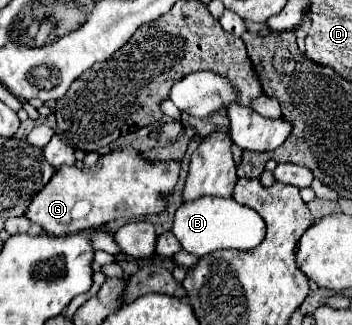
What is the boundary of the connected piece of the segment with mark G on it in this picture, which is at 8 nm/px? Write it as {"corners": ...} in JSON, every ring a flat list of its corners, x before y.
{"corners":[[116,149,98,159,94,167,62,167,54,173,50,183,32,199,32,205,26,211,26,217,32,223,38,223,50,235,72,235,82,229,98,229,114,219,134,219,144,215,158,215,166,209,168,197,172,195,180,177,178,161,148,161,136,149]]}

